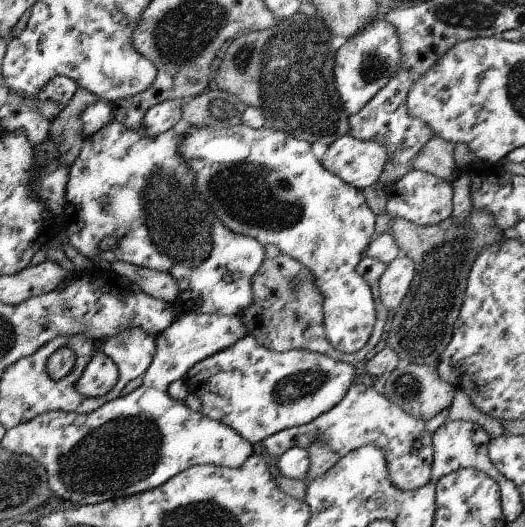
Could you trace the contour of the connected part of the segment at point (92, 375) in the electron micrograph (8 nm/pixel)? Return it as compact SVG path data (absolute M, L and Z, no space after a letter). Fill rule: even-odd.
M97 350L73 388L82 396L98 398L109 393L117 380L118 369L115 362L103 350Z

